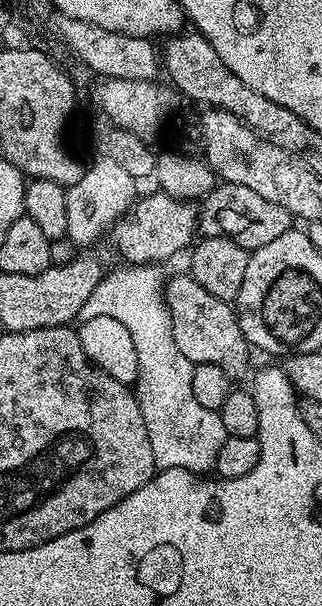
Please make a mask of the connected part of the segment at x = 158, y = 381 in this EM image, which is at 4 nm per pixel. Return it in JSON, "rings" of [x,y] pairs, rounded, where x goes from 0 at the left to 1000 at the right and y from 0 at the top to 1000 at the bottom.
{"rings":[[[370,437],[360,447],[335,446],[320,462],[289,477],[276,497],[252,503],[245,526],[276,530],[289,523],[351,523],[376,530],[388,543],[401,543],[401,556],[413,556],[413,569],[425,576],[425,657],[438,668],[438,682],[450,688],[450,708],[463,708],[463,734],[475,734],[475,754],[484,772],[575,774],[609,781],[643,781],[665,772],[674,748],[686,748],[686,734],[711,723],[699,715],[699,701],[686,701],[677,678],[637,675],[599,655],[599,625],[587,625],[587,609],[599,604],[587,589],[556,589],[550,563],[537,563],[531,518],[512,495],[512,454],[481,437]]]}

